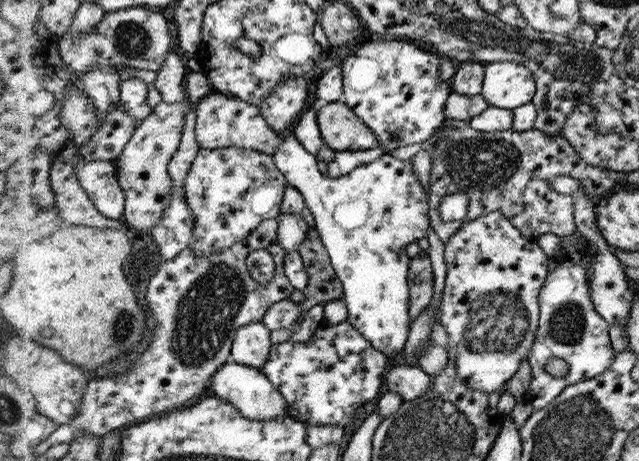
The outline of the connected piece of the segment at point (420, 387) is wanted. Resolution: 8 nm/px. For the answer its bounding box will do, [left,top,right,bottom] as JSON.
[385,367,432,400]

